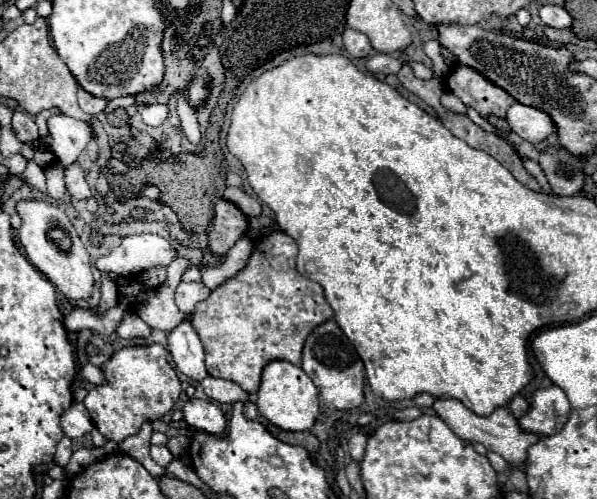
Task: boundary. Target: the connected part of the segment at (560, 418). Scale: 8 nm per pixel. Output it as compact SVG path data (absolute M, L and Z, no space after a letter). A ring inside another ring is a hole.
M552 385L548 389L536 391L530 399L530 409L526 415L518 419L518 425L526 433L534 433L538 437L556 435L570 415L570 403L566 393Z

